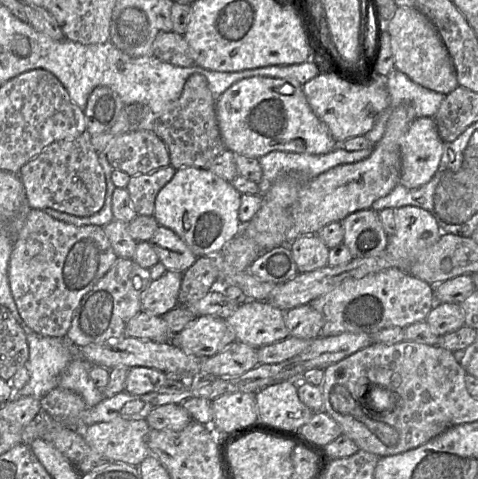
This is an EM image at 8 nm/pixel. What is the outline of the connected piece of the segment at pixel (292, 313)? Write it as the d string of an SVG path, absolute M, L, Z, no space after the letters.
M310 304L285 311L284 319L290 335L301 339L315 339L324 326L323 316Z

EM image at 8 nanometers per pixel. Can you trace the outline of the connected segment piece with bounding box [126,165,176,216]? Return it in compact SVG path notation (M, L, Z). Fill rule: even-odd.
M171 165L147 174L132 176L126 186L133 209L138 215L153 216L159 191L172 179L176 169Z

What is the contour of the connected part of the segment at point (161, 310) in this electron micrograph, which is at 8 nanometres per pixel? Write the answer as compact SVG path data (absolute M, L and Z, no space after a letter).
M167 270L159 279L152 280L142 298L142 311L162 317L174 309L178 305L182 276L180 272Z

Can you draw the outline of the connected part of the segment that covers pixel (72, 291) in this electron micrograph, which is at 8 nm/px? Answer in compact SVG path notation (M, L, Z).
M31 209L14 241L8 266L11 293L22 320L42 336L66 338L82 298L117 258L102 226L76 226Z

